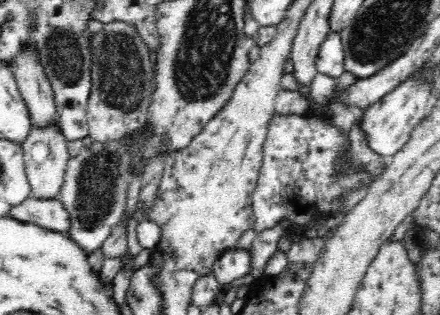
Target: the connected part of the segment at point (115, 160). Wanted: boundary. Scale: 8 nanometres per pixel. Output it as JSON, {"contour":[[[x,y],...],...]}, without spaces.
{"contour":[[[126,141],[92,142],[67,162],[64,184],[59,193],[59,198],[69,210],[70,221],[74,226],[70,228],[67,236],[76,240],[88,256],[103,246],[104,240],[121,222],[126,212],[127,191],[132,180],[126,172],[126,168],[130,168],[128,147]]]}

